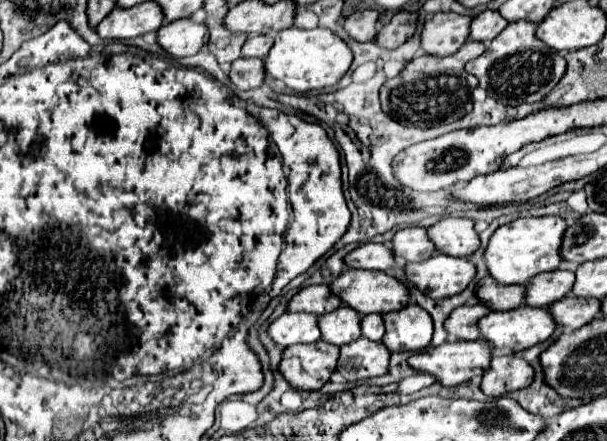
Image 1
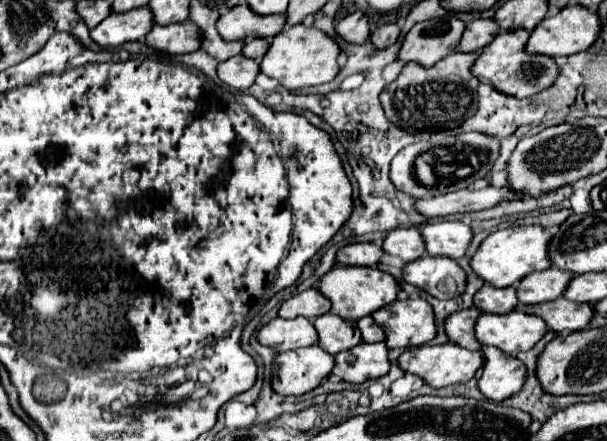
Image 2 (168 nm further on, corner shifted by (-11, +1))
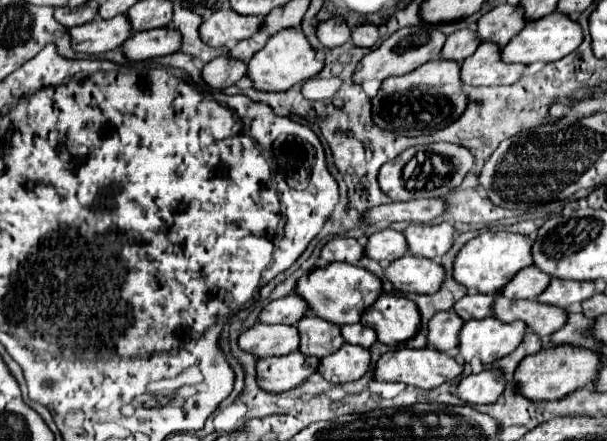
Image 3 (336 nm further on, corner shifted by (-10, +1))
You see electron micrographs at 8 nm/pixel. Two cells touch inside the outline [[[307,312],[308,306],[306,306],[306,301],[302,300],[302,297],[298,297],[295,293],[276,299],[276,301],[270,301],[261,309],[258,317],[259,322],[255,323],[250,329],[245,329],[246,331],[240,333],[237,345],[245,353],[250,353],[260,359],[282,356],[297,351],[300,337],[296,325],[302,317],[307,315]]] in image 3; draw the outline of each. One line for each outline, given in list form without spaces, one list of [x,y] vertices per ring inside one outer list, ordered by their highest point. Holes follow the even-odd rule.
[[[292,293],[287,297],[270,301],[261,309],[258,321],[265,325],[284,324],[296,326],[298,321],[308,312],[306,301],[297,294]]]
[[[255,323],[250,329],[245,329],[238,337],[238,347],[257,358],[282,356],[299,347],[300,337],[296,326]]]

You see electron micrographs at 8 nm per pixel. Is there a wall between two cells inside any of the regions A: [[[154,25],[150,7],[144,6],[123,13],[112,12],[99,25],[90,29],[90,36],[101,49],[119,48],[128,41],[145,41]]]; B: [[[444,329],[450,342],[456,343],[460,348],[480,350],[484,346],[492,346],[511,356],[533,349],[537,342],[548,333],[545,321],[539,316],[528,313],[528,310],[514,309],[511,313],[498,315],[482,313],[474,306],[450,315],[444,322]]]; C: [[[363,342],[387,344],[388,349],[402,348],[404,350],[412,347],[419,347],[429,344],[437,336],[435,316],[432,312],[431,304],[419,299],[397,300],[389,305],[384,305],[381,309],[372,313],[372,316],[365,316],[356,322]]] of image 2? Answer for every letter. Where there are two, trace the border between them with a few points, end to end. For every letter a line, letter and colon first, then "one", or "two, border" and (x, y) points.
A: one
B: two, border (483, 313), (474, 324), (475, 338), (483, 346)
C: two, border (372, 315), (372, 319), (384, 332), (384, 341)

